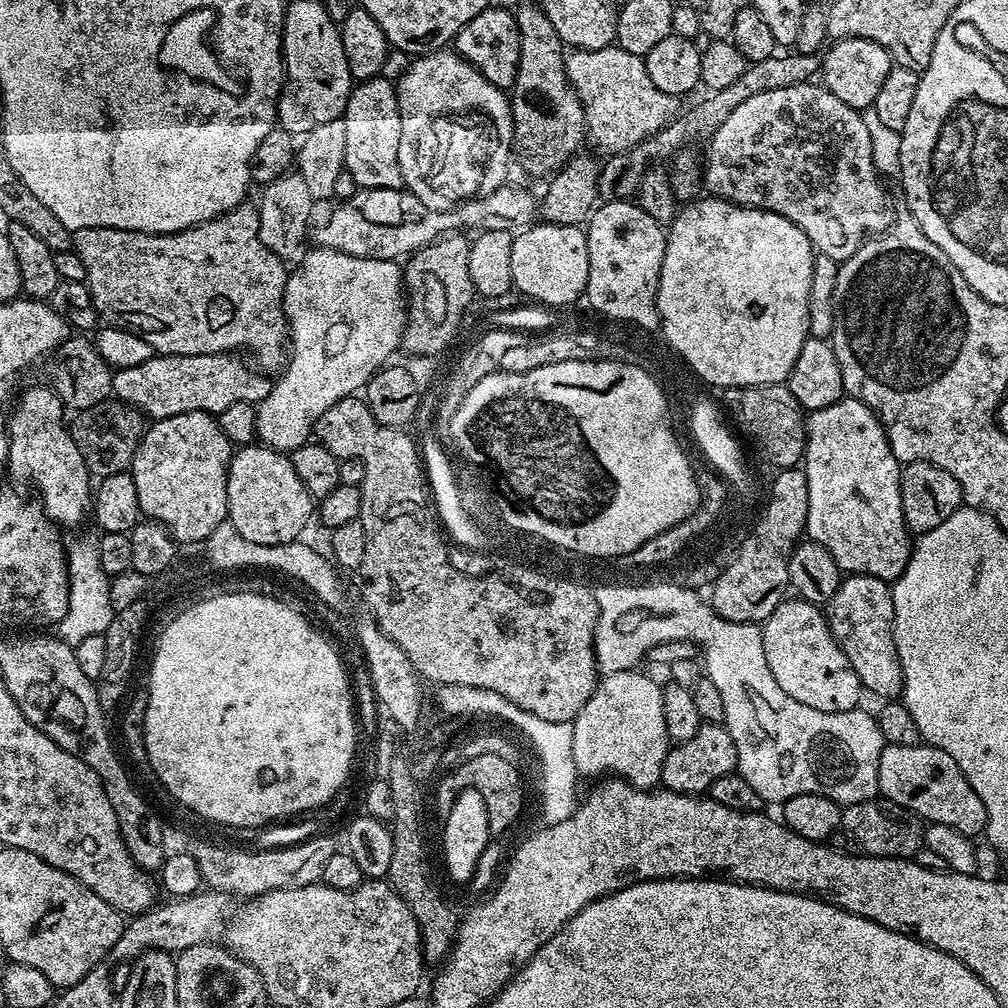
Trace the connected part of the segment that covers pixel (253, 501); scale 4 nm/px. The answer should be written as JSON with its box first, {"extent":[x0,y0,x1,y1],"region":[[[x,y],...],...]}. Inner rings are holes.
{"extent":[228,446,314,544],"region":[[[244,446],[228,463],[228,520],[246,538],[259,544],[290,544],[314,516],[314,497],[308,493],[304,480],[294,474],[291,459],[283,451],[267,446]]]}

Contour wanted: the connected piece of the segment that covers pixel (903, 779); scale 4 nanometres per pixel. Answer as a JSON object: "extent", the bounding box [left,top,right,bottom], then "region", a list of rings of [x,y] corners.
{"extent":[878,742,988,838],"region":[[[927,742],[914,746],[884,747],[878,762],[879,795],[913,812],[928,824],[954,826],[963,836],[976,838],[985,831],[988,822],[986,806],[945,750],[933,748]]]}

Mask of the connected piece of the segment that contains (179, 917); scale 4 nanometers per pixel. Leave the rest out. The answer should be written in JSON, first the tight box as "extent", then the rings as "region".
{"extent":[110,890,234,962],"region":[[[201,890],[194,896],[172,898],[167,902],[169,904],[161,903],[146,912],[133,915],[125,923],[122,934],[118,942],[114,942],[110,953],[111,959],[114,958],[113,961],[132,962],[143,952],[152,949],[179,954],[190,946],[219,941],[225,935],[226,925],[234,915],[234,907],[232,908],[231,904],[233,901],[225,892]]]}

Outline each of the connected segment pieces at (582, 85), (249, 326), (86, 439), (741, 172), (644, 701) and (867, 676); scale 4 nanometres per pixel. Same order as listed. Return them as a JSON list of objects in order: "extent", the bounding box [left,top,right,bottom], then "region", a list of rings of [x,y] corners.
[{"extent":[564,46,677,153],"region":[[[619,46],[569,51],[564,58],[564,69],[584,108],[587,143],[592,143],[597,153],[630,150],[647,140],[653,132],[668,127],[669,120],[677,115],[677,97],[662,94],[662,90],[650,82],[644,57],[630,54]]]},{"extent":[72,202,290,356],"region":[[[245,202],[181,232],[77,228],[72,232],[72,246],[89,266],[120,264],[120,288],[116,284],[92,288],[99,319],[105,325],[138,334],[138,338],[150,342],[153,353],[161,356],[226,354],[226,346],[236,342],[262,344],[264,338],[258,338],[258,326],[286,320],[284,302],[290,272],[285,261],[262,246],[262,238],[258,238],[259,221],[257,205]]]},{"extent":[70,398,146,478],"region":[[[109,398],[98,406],[90,406],[75,418],[76,425],[71,425],[70,428],[72,441],[78,446],[78,454],[82,454],[84,464],[93,477],[103,478],[118,474],[131,465],[136,448],[146,431],[146,417],[139,408]]]},{"extent":[702,83,894,262],"region":[[[819,83],[795,84],[786,86],[782,90],[766,90],[766,94],[754,94],[754,98],[746,98],[746,102],[742,102],[742,106],[738,106],[738,110],[734,110],[734,114],[730,114],[730,118],[726,118],[726,122],[722,122],[722,126],[718,126],[716,133],[710,137],[708,146],[706,167],[702,172],[702,184],[703,187],[706,186],[712,191],[709,193],[713,197],[730,200],[733,204],[742,204],[750,208],[764,208],[767,212],[782,214],[782,218],[794,222],[804,231],[813,249],[821,256],[829,256],[837,262],[848,260],[863,246],[865,240],[880,235],[894,223],[891,208],[893,205],[890,203],[885,185],[878,175],[874,154],[871,150],[870,133],[861,113],[855,108],[846,106],[846,102],[840,101],[839,98],[834,98],[834,94],[830,94],[828,89]]]},{"extent":[571,670,670,790],"region":[[[640,670],[607,673],[571,725],[577,777],[604,778],[611,774],[645,790],[660,784],[662,762],[670,747],[662,714],[662,688]]]},{"extent":[826,575,904,700],"region":[[[847,575],[826,605],[826,619],[837,644],[858,674],[861,687],[882,700],[902,694],[904,685],[901,663],[894,638],[894,608],[887,581],[870,575]]]}]

